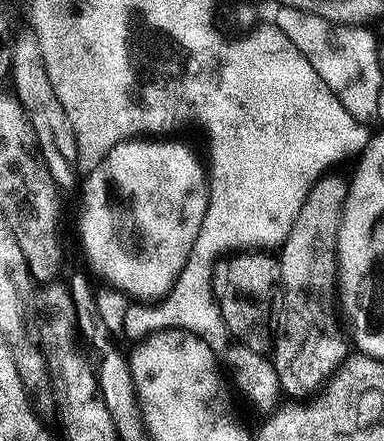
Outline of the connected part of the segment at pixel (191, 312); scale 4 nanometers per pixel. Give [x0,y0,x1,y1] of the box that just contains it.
[128,253,227,350]

